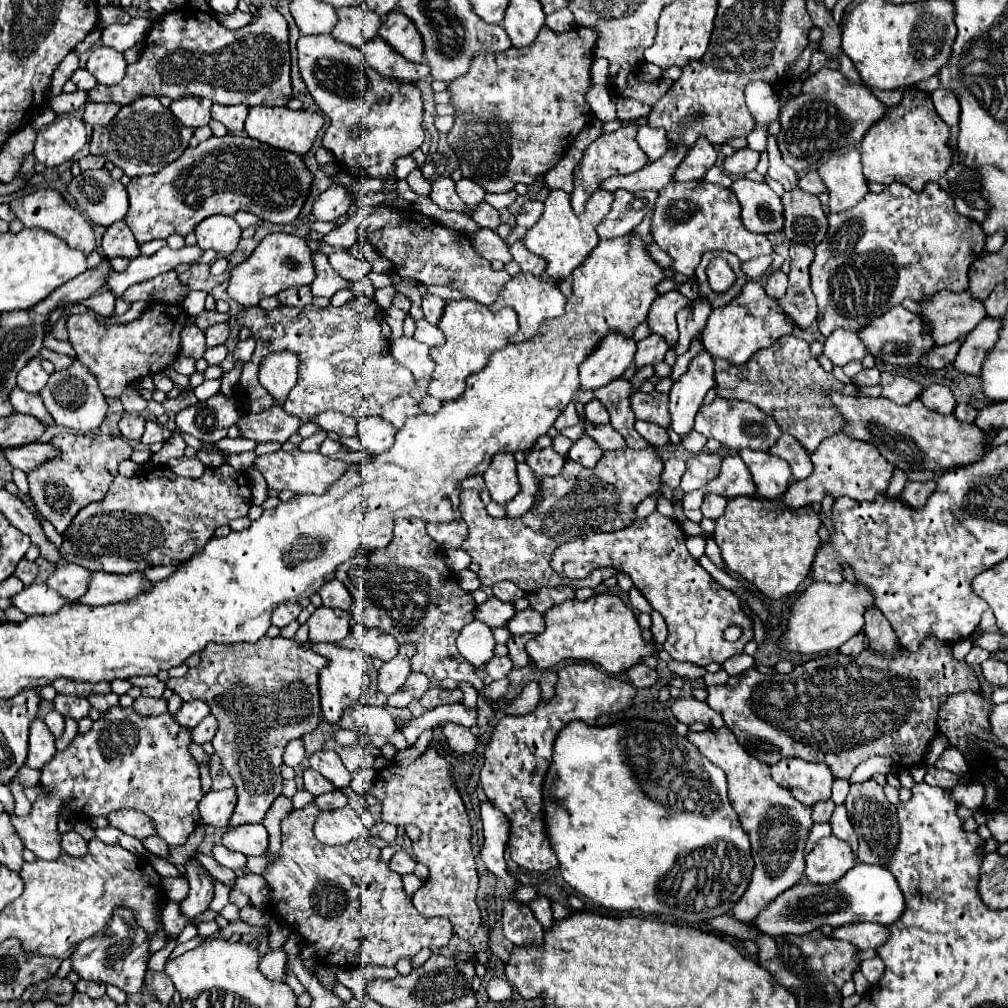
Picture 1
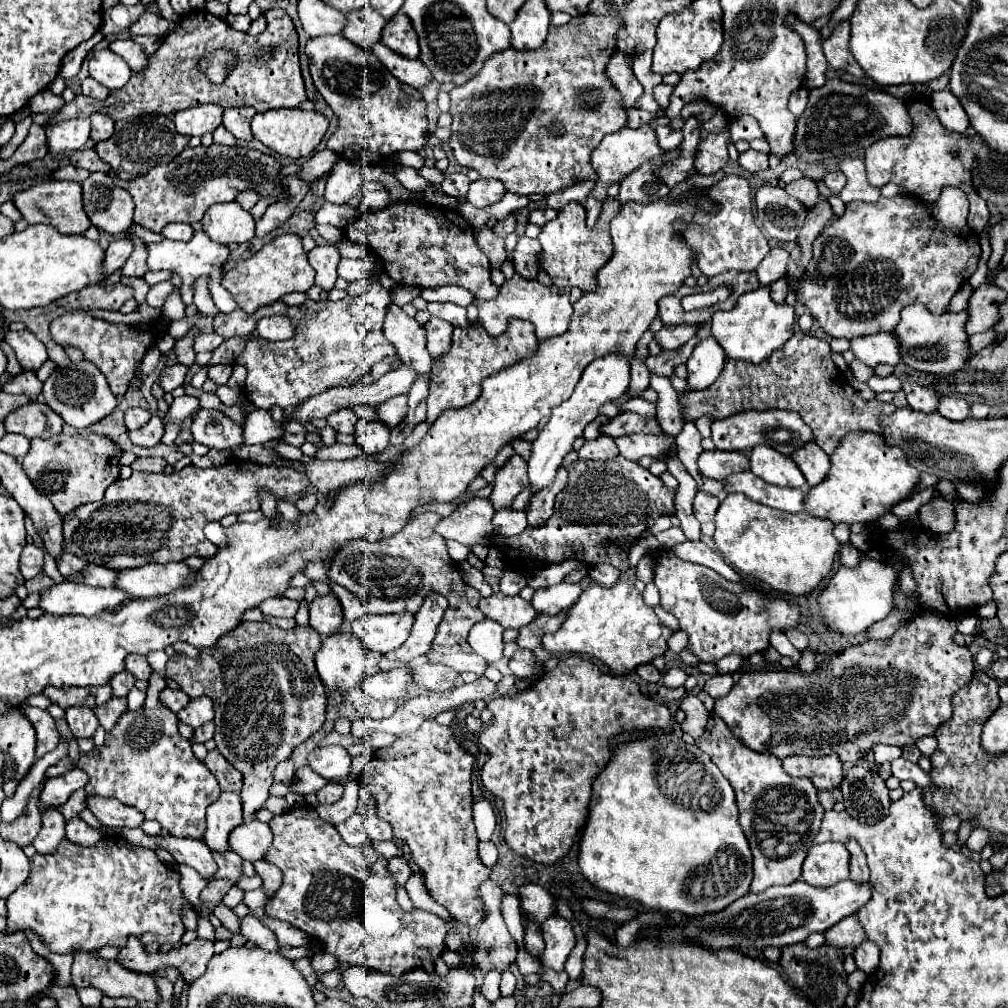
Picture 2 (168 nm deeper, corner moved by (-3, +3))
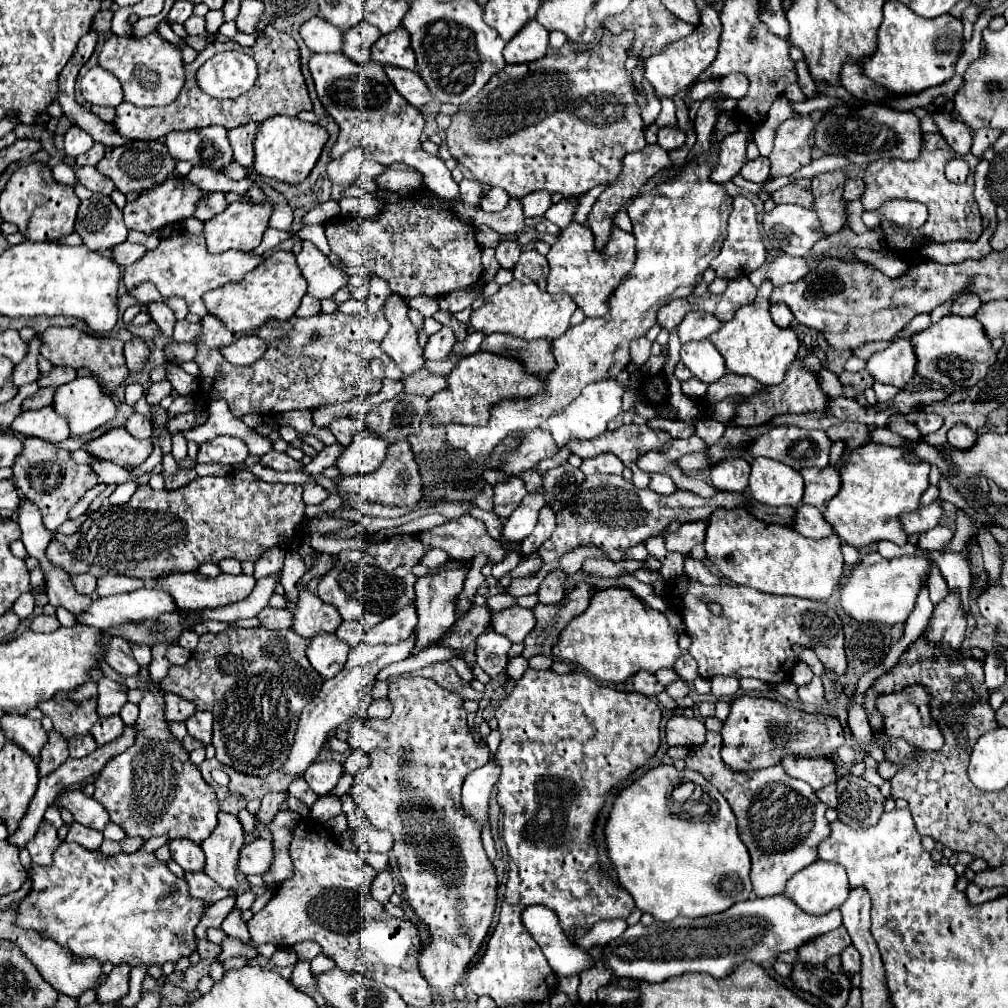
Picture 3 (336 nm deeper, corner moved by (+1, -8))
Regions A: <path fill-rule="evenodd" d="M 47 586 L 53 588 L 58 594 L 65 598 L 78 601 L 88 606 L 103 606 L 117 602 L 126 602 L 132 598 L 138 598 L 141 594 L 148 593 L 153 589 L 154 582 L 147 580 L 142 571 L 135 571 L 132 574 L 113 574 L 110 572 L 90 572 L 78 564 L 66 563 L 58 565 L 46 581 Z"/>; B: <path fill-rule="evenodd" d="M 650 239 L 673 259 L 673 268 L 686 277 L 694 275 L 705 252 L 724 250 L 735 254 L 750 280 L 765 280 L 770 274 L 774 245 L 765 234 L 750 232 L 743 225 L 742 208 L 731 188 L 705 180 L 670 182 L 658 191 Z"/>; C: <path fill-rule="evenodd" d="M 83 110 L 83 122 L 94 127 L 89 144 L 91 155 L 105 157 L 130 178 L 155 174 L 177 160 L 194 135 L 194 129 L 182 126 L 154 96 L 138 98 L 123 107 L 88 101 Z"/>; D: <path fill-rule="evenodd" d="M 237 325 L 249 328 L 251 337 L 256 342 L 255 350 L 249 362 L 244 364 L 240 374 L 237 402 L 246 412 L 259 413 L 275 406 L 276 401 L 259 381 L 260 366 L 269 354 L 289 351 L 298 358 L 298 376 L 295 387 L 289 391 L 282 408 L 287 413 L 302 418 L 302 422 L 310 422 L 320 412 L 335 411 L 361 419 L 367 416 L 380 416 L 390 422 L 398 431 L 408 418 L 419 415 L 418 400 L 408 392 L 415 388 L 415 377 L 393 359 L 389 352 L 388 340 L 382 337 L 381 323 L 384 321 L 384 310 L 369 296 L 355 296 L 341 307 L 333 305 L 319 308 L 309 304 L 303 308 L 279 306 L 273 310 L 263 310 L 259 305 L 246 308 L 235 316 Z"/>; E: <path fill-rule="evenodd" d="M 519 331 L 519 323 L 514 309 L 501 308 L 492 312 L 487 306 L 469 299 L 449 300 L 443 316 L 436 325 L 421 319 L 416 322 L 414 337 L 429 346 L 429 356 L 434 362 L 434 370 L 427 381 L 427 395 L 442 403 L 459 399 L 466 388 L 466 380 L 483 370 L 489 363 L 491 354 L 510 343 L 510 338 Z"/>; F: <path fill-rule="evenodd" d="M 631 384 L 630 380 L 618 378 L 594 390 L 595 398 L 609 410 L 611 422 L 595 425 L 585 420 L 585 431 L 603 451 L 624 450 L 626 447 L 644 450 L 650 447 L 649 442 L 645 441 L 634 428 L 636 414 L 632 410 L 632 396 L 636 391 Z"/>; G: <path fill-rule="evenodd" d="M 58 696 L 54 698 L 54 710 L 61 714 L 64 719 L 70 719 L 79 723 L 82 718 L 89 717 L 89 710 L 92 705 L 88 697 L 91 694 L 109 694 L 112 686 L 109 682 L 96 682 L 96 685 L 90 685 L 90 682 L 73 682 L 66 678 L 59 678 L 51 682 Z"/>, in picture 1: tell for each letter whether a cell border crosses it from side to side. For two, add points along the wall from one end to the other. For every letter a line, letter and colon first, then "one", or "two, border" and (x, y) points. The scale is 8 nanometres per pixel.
A: two, border (92, 572), (89, 585), (78, 600)
B: two, border (769, 255), (760, 255), (742, 263)
C: two, border (120, 107), (112, 117), (112, 120), (106, 125), (93, 126)
D: two, border (407, 393), (387, 401), (381, 407), (380, 415)
E: two, border (436, 324), (445, 340), (439, 346), (432, 346), (430, 348)
F: two, border (609, 423), (627, 442), (628, 446)
G: two, border (58, 694), (62, 693), (69, 696), (87, 698)

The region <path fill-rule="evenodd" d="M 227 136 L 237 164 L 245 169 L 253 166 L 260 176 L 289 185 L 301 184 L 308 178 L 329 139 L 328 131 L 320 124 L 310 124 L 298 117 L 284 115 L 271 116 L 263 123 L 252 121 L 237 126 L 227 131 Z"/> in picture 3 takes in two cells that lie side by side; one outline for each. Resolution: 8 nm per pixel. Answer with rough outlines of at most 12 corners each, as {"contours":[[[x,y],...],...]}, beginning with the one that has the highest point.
{"contours":[[[271,116],[259,123],[253,168],[301,184],[328,139],[320,124]],[[259,123],[227,131],[234,161],[245,169],[254,163]]]}

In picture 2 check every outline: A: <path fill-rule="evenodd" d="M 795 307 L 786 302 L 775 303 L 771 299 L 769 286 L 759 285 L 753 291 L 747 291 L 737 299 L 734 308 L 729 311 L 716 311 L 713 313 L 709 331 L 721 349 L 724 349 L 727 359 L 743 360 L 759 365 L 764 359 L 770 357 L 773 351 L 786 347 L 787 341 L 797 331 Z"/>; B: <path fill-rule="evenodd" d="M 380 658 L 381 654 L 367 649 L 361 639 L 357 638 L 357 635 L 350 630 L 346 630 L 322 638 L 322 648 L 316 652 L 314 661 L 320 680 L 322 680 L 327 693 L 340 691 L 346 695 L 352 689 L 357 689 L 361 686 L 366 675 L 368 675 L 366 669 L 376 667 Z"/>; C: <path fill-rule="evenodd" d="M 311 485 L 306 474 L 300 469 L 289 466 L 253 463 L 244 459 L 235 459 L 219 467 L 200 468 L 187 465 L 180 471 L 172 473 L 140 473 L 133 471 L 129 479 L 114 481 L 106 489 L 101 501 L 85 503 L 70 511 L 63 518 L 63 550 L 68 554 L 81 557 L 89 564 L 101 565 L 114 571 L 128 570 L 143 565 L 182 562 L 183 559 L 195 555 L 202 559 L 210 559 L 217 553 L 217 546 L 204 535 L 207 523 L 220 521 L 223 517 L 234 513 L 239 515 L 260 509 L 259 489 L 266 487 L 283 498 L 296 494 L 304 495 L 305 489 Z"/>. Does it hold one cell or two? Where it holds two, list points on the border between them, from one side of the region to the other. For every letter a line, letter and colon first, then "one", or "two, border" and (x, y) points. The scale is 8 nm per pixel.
A: one
B: one
C: one

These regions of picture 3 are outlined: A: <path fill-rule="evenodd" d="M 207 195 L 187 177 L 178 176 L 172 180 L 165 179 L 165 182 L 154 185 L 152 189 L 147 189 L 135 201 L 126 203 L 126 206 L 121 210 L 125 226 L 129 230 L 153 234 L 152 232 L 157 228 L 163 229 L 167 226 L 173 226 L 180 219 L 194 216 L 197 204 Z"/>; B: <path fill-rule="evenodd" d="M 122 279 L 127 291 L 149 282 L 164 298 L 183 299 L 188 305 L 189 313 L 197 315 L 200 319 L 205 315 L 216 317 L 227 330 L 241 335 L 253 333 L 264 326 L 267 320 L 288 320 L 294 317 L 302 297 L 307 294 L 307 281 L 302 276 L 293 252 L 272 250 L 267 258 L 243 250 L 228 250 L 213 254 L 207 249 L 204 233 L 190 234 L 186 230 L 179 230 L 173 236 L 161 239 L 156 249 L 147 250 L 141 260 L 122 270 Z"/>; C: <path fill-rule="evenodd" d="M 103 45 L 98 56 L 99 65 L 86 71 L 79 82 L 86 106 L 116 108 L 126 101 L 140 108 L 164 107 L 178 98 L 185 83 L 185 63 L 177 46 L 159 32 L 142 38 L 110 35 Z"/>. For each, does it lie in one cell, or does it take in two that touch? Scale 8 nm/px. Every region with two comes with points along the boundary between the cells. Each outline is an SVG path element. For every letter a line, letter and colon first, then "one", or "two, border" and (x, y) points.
A: one
B: two, border (265, 258), (239, 281), (228, 282), (207, 291), (202, 300), (208, 314)
C: two, border (99, 65), (109, 71), (119, 81), (123, 100)

